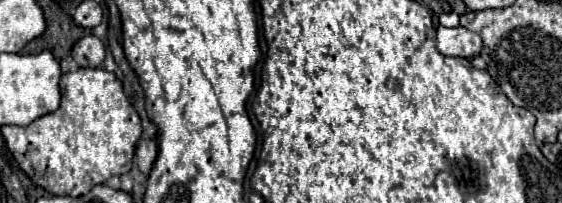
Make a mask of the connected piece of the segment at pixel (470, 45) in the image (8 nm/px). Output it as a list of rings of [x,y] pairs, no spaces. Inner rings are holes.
[[[437,27],[437,49],[451,57],[475,57],[481,53],[483,41],[465,27]]]

